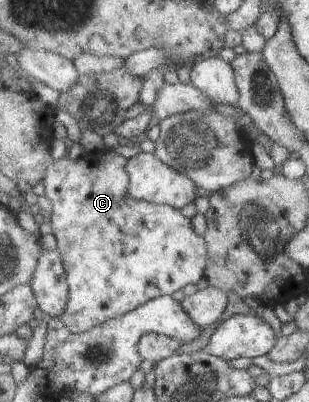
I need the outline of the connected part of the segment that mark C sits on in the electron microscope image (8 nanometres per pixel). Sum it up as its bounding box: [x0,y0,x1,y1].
[46,151,209,334]

